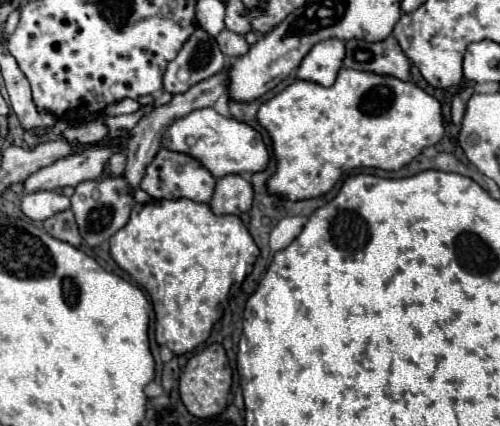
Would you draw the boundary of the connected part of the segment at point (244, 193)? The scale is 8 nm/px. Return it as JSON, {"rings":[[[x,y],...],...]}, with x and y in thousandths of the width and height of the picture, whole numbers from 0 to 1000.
{"rings":[[[450,411],[434,420],[430,458],[422,467],[422,491],[430,505],[446,500],[498,500],[506,477],[506,439],[482,411]]]}

